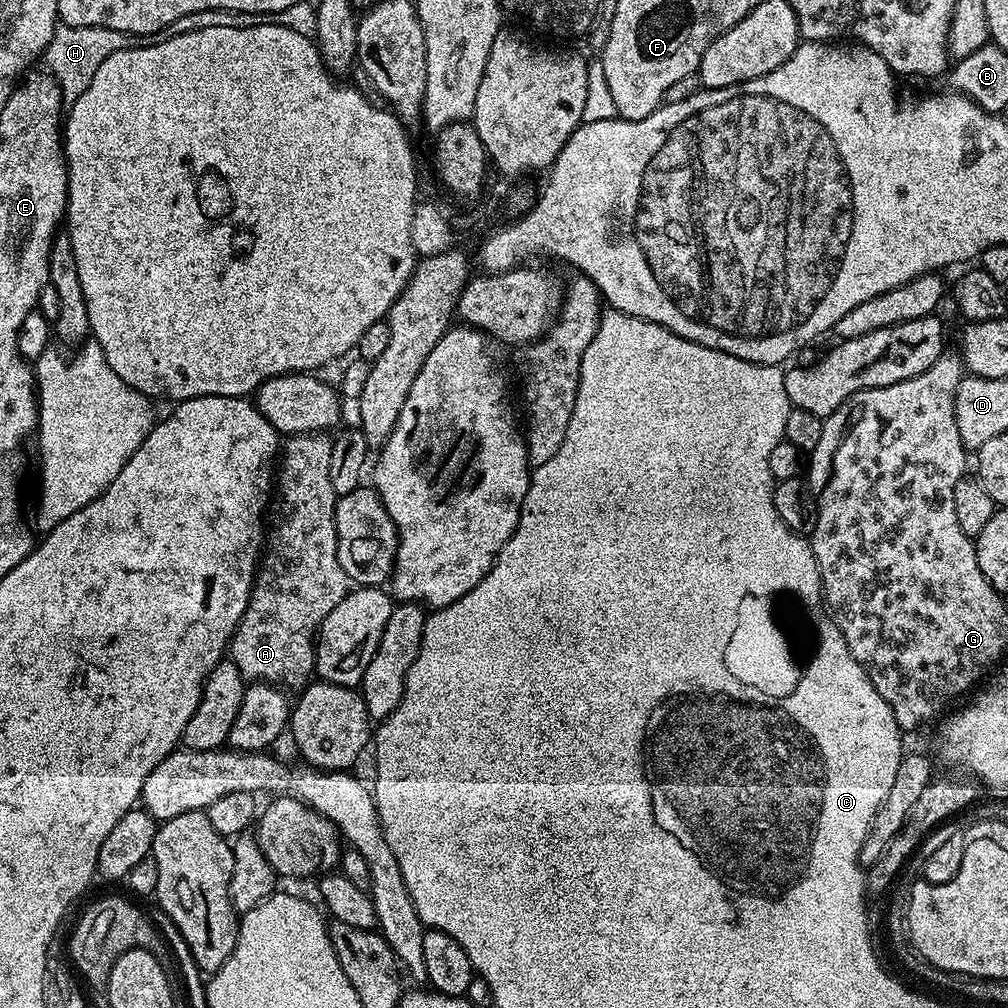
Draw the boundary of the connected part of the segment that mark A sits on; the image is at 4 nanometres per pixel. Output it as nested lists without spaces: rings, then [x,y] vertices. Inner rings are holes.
[[[305,432],[303,434],[292,434],[287,437],[282,448],[282,455],[278,460],[278,475],[274,480],[274,499],[270,504],[272,512],[272,524],[267,525],[266,539],[262,545],[262,555],[256,569],[256,579],[252,582],[252,593],[248,599],[244,613],[242,614],[236,632],[230,641],[230,659],[234,666],[238,666],[241,676],[248,682],[263,682],[283,686],[285,689],[296,688],[300,690],[309,683],[316,666],[316,649],[314,641],[320,624],[342,602],[342,598],[350,591],[350,581],[346,570],[342,570],[342,562],[338,562],[338,538],[336,537],[336,501],[338,499],[334,486],[330,486],[330,450],[332,449],[332,436],[323,432]]]

